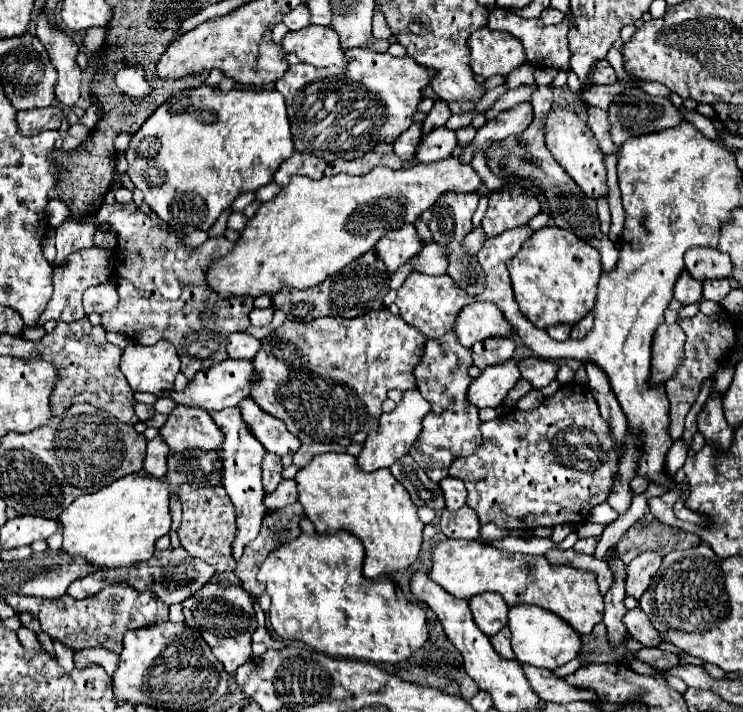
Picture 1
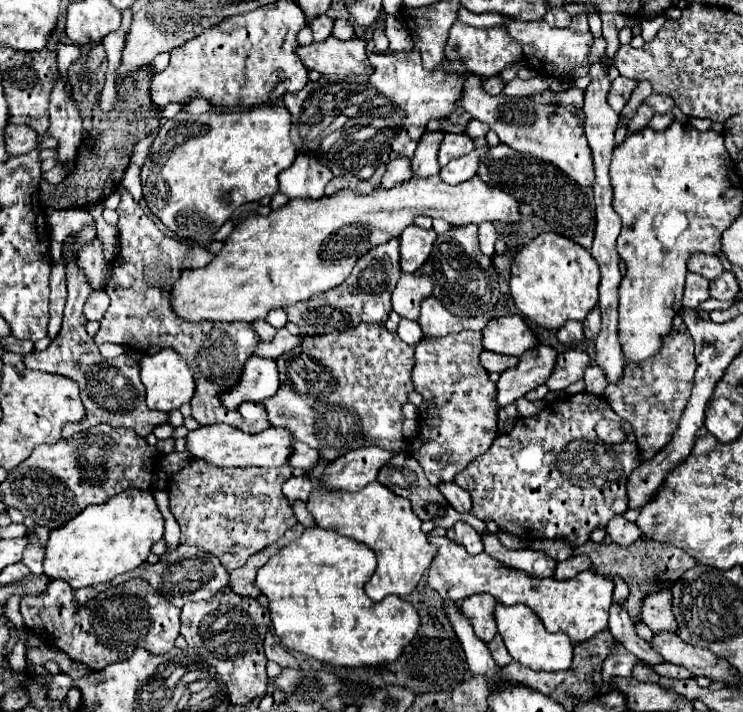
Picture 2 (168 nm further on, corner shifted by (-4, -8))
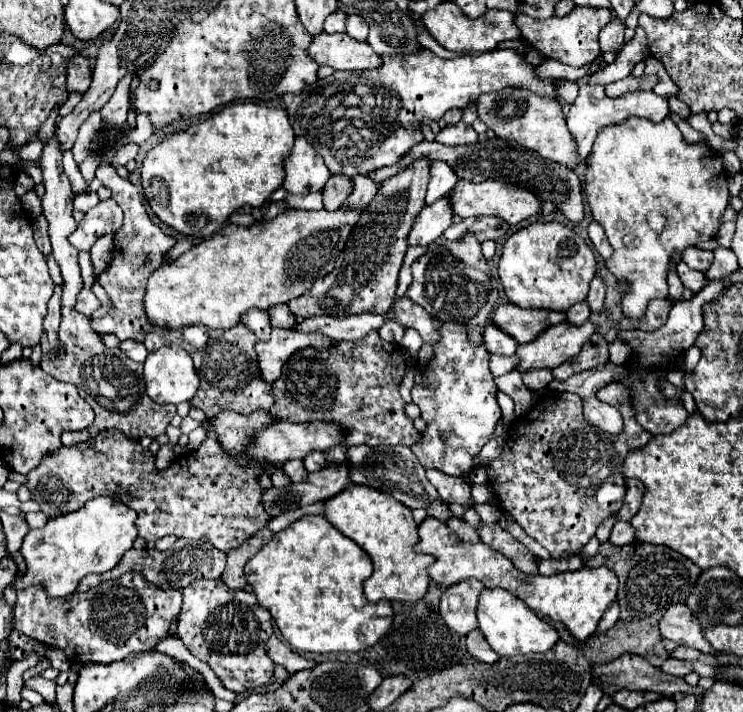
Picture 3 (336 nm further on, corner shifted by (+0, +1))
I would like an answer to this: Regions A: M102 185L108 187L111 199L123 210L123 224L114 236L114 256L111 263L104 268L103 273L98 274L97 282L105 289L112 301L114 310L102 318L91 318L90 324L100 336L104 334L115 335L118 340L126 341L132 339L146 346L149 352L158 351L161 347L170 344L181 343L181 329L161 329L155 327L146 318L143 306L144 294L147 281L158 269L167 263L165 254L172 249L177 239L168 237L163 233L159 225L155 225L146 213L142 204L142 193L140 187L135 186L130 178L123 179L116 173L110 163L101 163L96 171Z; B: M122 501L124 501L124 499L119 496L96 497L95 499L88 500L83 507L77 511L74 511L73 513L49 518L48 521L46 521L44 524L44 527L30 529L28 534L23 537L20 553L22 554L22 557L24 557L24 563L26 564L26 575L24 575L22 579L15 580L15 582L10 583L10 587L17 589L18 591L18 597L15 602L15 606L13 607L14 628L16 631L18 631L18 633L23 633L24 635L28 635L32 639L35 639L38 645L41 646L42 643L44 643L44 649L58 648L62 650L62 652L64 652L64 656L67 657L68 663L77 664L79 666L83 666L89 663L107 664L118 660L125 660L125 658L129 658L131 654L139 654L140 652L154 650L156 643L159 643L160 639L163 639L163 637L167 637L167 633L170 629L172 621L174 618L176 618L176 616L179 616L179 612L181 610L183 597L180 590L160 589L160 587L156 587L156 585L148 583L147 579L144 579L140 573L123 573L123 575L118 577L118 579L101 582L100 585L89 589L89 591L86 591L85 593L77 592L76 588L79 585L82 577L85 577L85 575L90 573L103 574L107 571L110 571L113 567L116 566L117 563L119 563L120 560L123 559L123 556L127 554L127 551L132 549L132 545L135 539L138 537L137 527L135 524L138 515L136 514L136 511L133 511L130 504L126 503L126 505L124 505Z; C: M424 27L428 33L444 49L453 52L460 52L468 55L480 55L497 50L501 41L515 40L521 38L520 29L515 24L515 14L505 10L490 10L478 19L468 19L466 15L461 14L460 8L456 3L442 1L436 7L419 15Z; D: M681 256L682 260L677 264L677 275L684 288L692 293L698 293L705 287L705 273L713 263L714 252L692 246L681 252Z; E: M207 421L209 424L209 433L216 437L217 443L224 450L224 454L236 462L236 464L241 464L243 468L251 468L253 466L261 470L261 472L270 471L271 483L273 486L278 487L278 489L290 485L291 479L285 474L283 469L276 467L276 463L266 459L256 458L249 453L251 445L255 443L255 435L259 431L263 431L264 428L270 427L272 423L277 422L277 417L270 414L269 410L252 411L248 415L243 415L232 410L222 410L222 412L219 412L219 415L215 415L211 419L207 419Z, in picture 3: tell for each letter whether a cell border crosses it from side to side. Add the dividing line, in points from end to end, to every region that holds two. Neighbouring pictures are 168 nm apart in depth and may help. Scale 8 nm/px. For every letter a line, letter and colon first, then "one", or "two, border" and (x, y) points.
A: one
B: two, border (17, 590), (27, 586), (39, 585), (53, 597), (67, 596), (76, 592)
C: one
D: two, border (681, 261), (683, 260), (691, 268), (700, 270), (704, 274)
E: one

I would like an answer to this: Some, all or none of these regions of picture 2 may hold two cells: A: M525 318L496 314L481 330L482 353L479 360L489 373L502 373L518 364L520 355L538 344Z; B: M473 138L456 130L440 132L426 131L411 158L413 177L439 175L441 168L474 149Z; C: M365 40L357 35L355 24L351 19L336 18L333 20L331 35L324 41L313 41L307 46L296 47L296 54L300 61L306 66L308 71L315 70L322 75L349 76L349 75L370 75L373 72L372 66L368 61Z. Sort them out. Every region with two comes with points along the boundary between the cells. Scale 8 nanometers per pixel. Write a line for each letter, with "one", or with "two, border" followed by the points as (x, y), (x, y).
A: two, border (483, 350), (486, 349), (518, 357)
B: two, border (445, 132), (436, 153), (438, 164), (441, 167)
C: two, border (330, 35), (343, 40), (357, 36)

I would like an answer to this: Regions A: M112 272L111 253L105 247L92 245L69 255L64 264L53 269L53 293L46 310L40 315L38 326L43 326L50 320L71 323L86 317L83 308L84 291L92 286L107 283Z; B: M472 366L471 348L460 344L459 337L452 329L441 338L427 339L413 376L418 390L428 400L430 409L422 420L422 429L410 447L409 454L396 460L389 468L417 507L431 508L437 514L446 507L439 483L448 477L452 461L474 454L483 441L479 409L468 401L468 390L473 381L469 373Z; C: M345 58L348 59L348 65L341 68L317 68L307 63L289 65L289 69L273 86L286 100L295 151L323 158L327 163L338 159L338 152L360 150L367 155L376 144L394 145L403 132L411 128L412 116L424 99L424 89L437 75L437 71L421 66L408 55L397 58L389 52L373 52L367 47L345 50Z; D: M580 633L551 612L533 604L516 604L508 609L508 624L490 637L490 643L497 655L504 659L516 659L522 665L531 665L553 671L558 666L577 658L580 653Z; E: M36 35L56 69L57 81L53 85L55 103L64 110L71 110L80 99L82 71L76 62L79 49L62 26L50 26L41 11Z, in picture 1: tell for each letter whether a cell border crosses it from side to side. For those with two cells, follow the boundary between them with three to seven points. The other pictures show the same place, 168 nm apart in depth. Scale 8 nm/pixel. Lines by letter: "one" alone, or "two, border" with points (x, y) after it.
A: one
B: two, border (408, 455), (431, 479), (438, 483)
C: one
D: two, border (507, 626), (510, 632), (510, 647), (515, 658)
E: one

